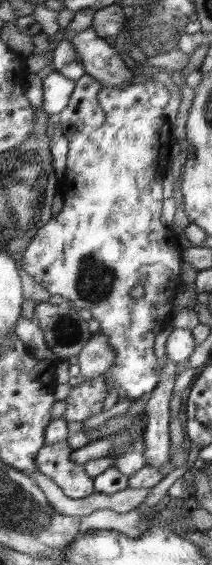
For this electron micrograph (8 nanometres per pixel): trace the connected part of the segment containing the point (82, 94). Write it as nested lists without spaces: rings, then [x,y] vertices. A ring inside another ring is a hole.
[[[87,73],[76,81],[67,107],[55,116],[67,140],[73,139],[80,133],[94,132],[103,125],[106,115],[98,100],[102,86],[96,77]]]

